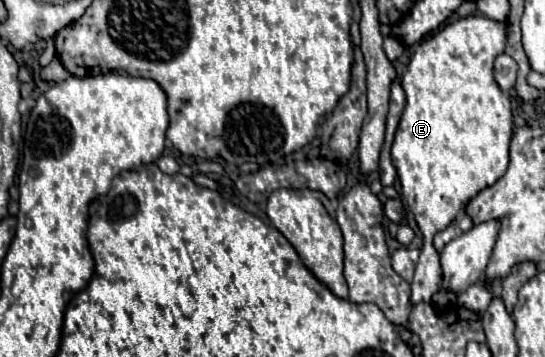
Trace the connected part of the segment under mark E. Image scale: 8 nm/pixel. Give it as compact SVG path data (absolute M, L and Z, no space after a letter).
M467 16L445 24L441 30L427 36L411 56L407 70L401 78L405 92L405 108L401 114L391 158L401 180L403 196L413 210L417 226L425 238L417 262L415 278L411 282L411 304L431 302L431 296L441 288L439 254L433 248L433 236L447 228L465 204L483 188L495 184L509 164L509 140L513 132L511 102L493 78L493 62L505 50L505 24L485 16Z

